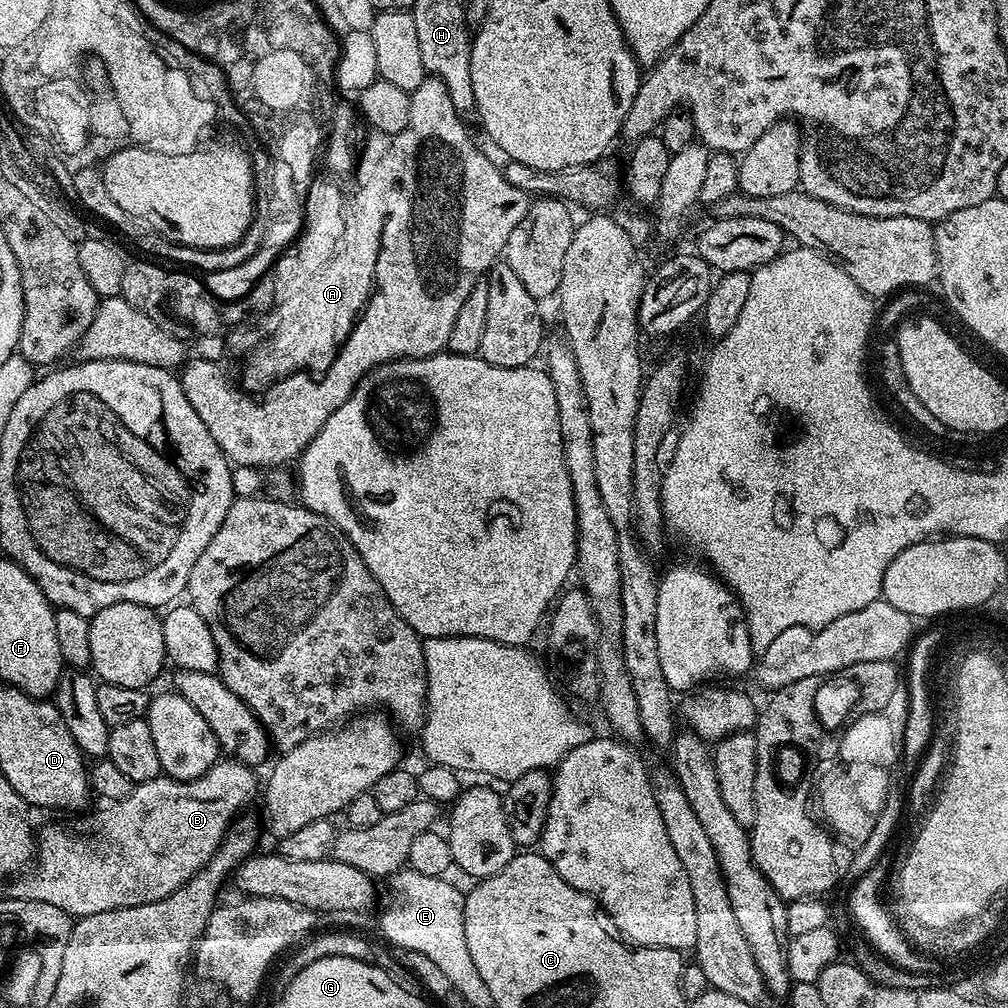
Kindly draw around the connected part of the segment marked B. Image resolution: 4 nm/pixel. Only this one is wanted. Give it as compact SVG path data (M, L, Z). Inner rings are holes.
M221 758L216 761L216 765L206 774L202 774L193 780L175 780L163 774L156 776L150 782L142 782L135 785L130 793L120 800L113 800L106 808L102 809L96 816L96 836L79 836L76 832L67 832L60 824L48 824L44 829L39 829L38 835L34 840L34 863L27 870L11 877L7 881L6 892L7 899L10 900L37 900L38 902L50 902L50 906L58 906L66 915L73 918L89 916L90 914L102 914L106 910L122 910L130 906L146 906L150 902L158 902L174 890L178 890L195 872L200 872L210 862L210 858L218 850L218 846L223 842L225 834L232 827L233 821L237 816L245 811L244 808L252 800L252 795L257 795L258 784L256 788L256 776L251 767L246 764L240 764L237 760L231 758Z

